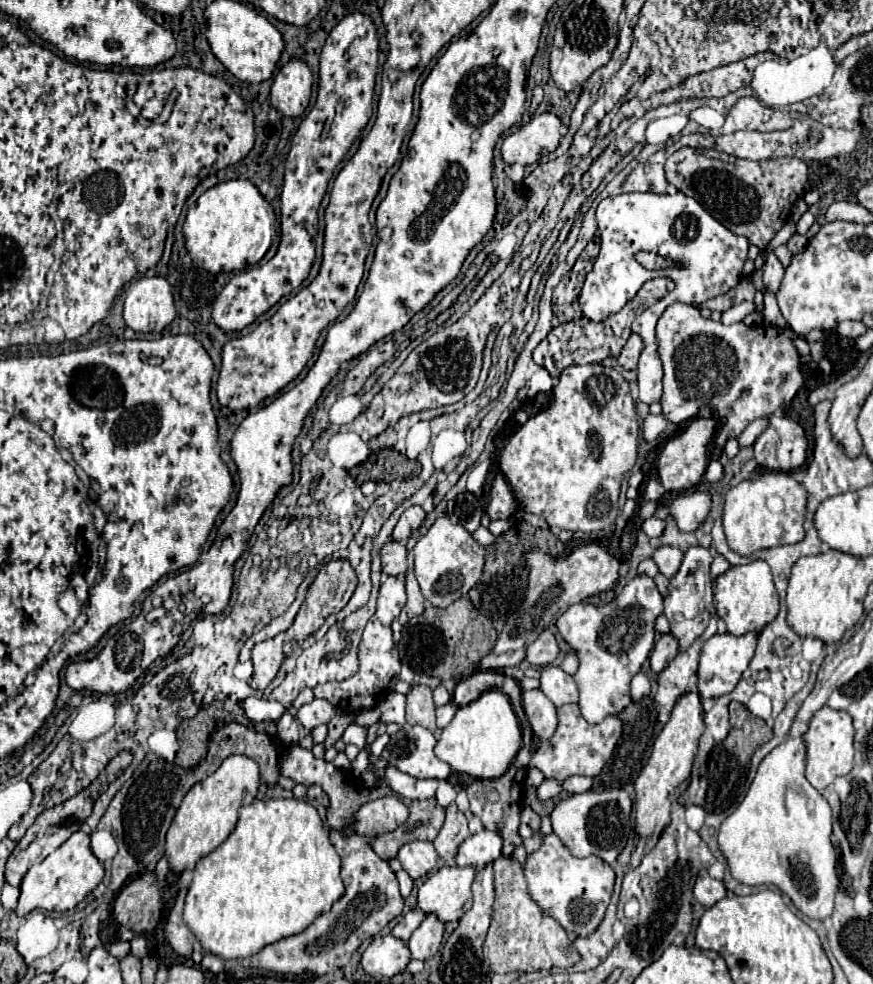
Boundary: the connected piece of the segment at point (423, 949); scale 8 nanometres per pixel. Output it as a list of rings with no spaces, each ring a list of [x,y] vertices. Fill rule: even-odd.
[[[427,915],[425,921],[405,941],[405,945],[409,947],[411,959],[419,959],[419,961],[431,959],[441,947],[443,927],[445,925],[439,923],[439,919],[435,919],[435,915]]]

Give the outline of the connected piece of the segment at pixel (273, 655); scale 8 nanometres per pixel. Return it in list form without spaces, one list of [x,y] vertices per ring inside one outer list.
[[[269,639],[263,643],[257,643],[251,651],[251,661],[255,667],[255,673],[249,681],[253,689],[263,691],[277,675],[283,659],[285,659],[285,639]]]

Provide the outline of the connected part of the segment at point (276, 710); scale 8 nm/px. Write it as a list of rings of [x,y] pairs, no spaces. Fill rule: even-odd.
[[[249,697],[243,701],[243,709],[251,721],[279,721],[285,713],[285,707],[279,701]]]

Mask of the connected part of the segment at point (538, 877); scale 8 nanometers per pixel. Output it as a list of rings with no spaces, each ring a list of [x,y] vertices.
[[[551,833],[543,837],[541,847],[527,857],[527,863],[523,867],[531,899],[541,907],[545,915],[551,915],[555,921],[559,921],[559,925],[567,933],[587,937],[599,927],[615,885],[615,871],[609,863],[595,855],[589,855],[585,859],[573,857],[563,841],[555,833]]]

